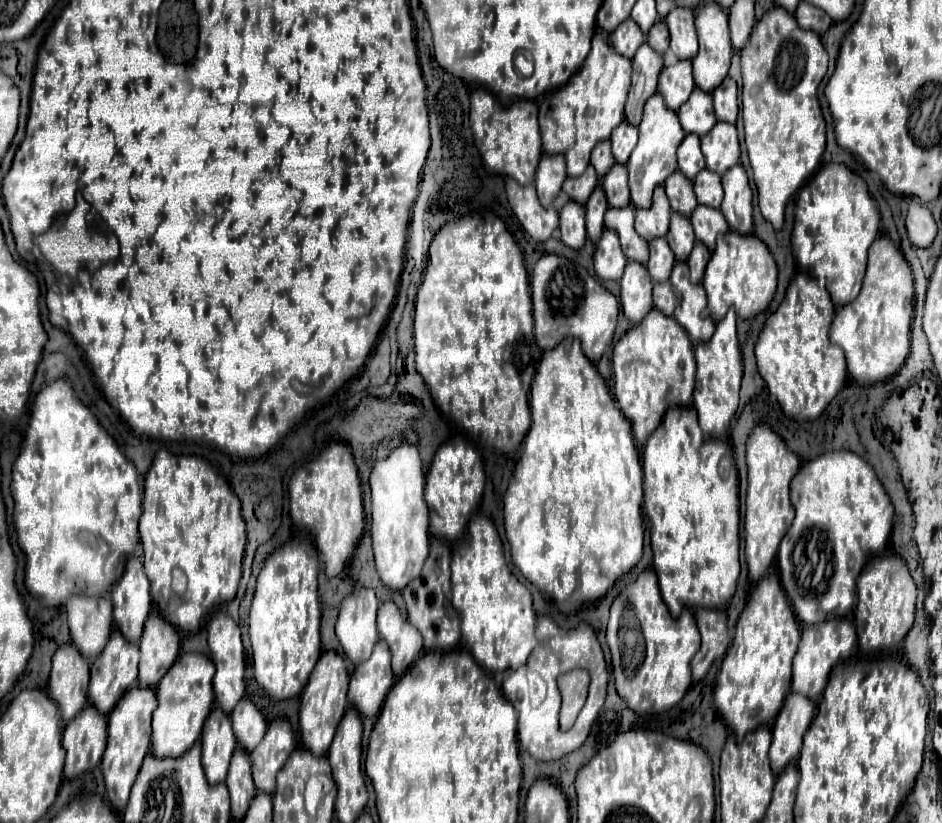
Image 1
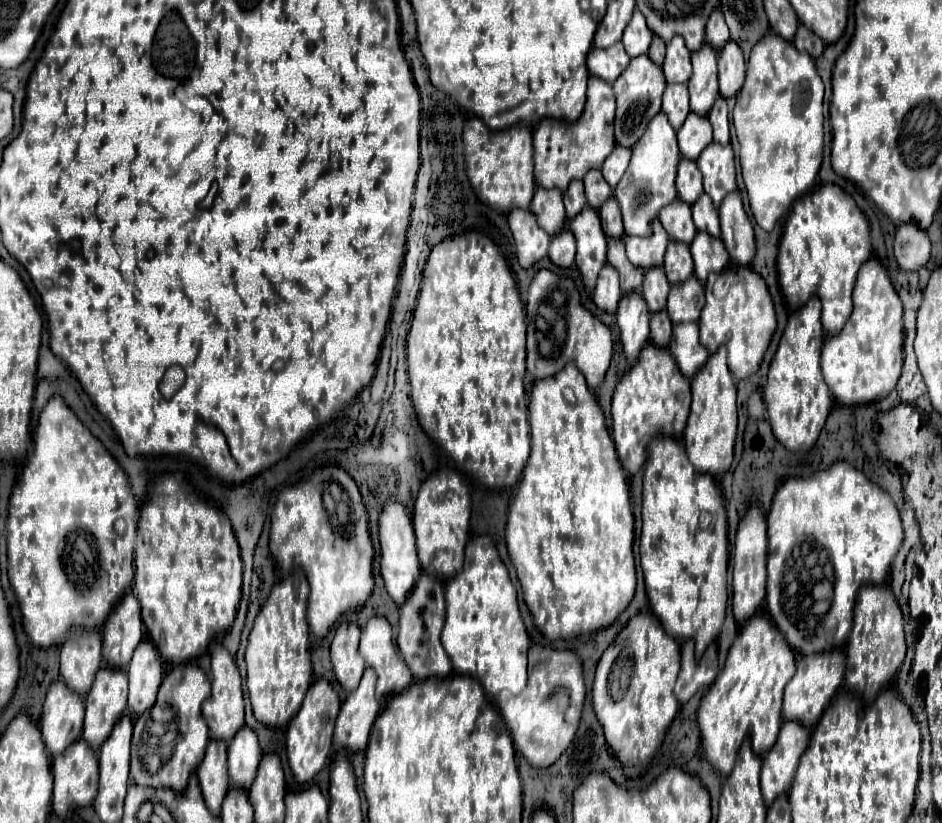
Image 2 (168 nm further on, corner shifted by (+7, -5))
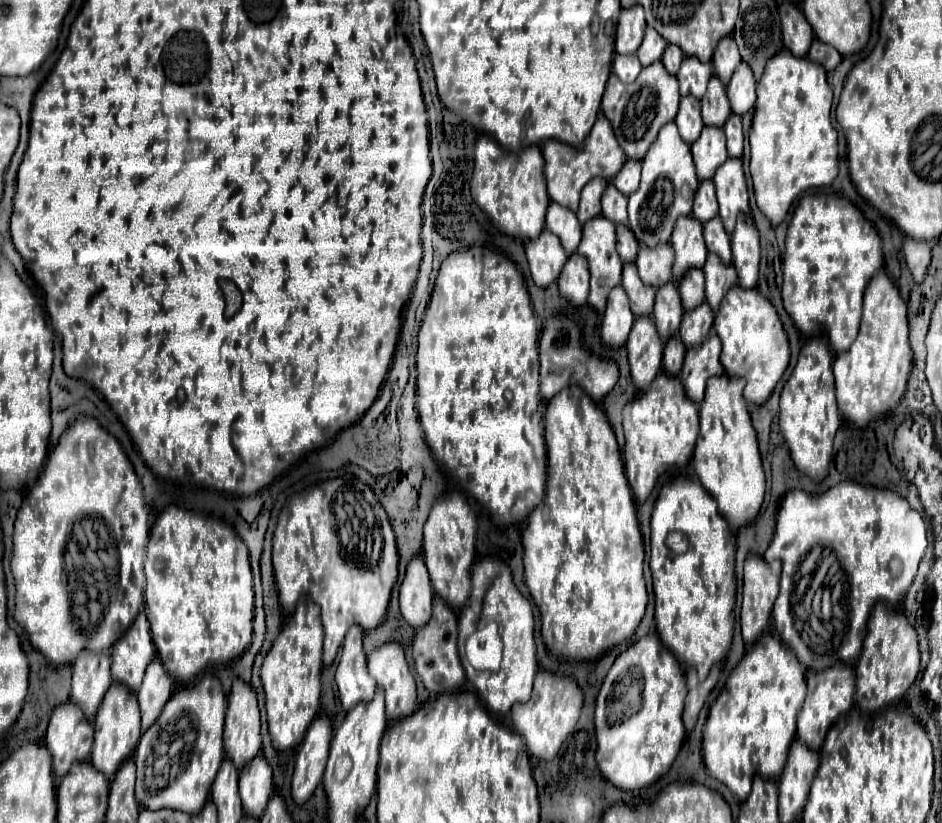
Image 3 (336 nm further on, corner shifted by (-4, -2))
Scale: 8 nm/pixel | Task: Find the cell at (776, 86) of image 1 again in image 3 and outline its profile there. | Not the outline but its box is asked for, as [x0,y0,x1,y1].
[750,50,838,224]

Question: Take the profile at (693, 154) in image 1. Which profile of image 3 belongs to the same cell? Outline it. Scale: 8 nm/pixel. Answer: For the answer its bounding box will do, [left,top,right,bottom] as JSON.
[694,180,718,222]

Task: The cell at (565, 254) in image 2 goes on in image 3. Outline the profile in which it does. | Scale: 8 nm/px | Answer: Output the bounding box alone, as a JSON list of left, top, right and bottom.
[558,252,590,306]

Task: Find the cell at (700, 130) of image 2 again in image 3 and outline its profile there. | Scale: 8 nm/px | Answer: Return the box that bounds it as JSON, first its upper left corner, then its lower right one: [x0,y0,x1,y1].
[692,126,728,178]

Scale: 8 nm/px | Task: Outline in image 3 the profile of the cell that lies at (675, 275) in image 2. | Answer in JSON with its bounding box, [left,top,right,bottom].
[678,268,704,310]

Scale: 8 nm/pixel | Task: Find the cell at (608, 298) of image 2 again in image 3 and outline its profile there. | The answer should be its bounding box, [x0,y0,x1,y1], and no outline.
[602,286,634,346]

